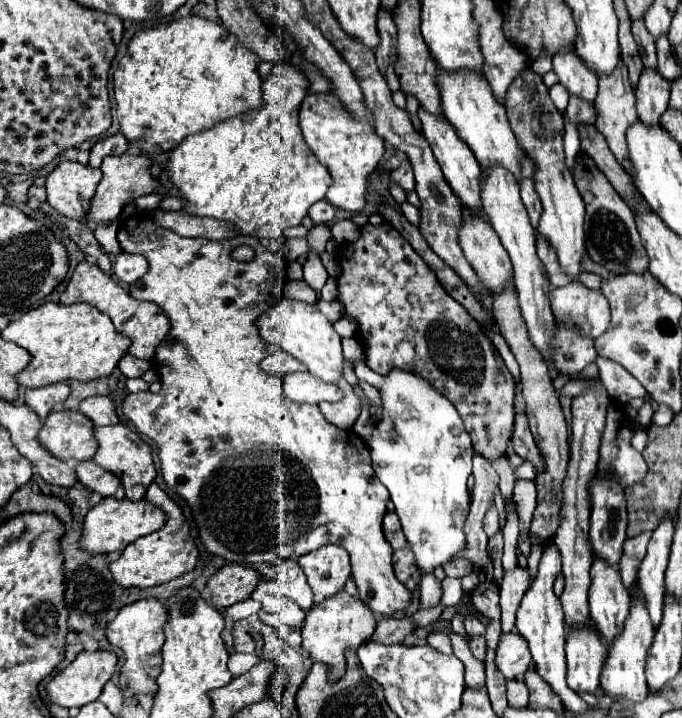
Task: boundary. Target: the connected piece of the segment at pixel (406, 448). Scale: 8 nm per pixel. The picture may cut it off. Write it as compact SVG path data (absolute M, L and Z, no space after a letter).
M355 338L342 339L342 349L356 377L382 393L384 415L368 441L372 467L390 491L408 547L416 557L416 571L420 575L434 573L466 549L464 523L470 503L466 479L472 473L474 455L470 437L454 405L434 391L428 381L402 369L394 369L386 377L372 371L364 361L363 346Z

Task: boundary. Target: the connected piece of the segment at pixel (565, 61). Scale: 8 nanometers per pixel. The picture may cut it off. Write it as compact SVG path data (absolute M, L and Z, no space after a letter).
M574 49L558 53L554 57L554 69L558 75L558 83L566 87L570 95L580 97L586 103L592 103L598 92L598 76L576 57Z

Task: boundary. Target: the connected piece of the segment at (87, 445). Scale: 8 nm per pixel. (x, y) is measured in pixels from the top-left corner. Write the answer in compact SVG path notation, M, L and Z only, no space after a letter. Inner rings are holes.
M76 411L50 413L38 433L38 441L62 461L92 459L98 447L92 421Z

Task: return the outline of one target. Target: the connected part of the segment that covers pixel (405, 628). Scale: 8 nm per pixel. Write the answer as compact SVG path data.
M382 617L372 635L372 641L382 645L394 645L394 643L402 643L412 631L414 631L414 623L410 617L404 617L400 621L392 617Z

